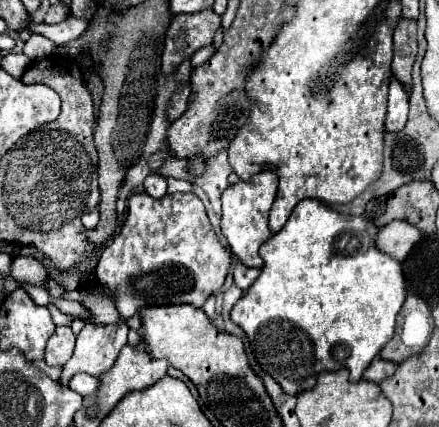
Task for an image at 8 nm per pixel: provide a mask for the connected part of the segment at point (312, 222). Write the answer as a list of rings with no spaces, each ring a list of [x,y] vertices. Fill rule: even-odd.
[[[307,198],[303,202],[299,202],[291,216],[287,218],[285,226],[271,234],[271,238],[267,242],[261,244],[261,258],[265,260],[263,268],[261,268],[261,274],[259,278],[251,284],[251,288],[247,288],[247,292],[241,296],[241,300],[233,306],[231,310],[231,320],[247,334],[249,338],[249,344],[255,348],[253,356],[255,360],[259,362],[259,366],[271,376],[275,378],[275,382],[283,388],[285,394],[301,394],[305,390],[311,390],[315,384],[317,384],[317,376],[323,372],[323,370],[329,370],[329,372],[335,372],[335,370],[341,370],[341,368],[347,368],[351,372],[351,382],[359,382],[361,380],[361,374],[363,370],[371,364],[371,360],[379,354],[379,350],[385,346],[387,340],[391,340],[393,336],[393,330],[395,330],[395,318],[405,302],[405,280],[403,280],[403,270],[401,270],[401,264],[385,254],[381,254],[377,248],[375,248],[375,234],[377,234],[377,226],[369,220],[365,220],[363,216],[353,216],[353,214],[341,214],[341,212],[335,212],[331,208],[327,208],[321,200],[315,200],[315,198]]]

